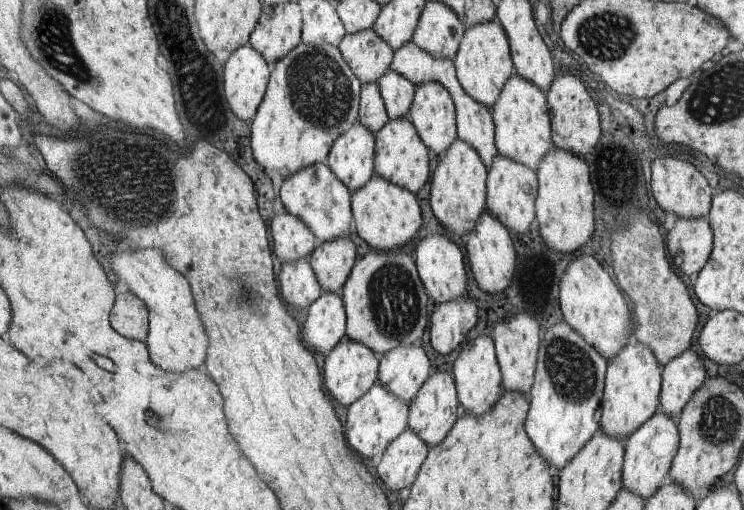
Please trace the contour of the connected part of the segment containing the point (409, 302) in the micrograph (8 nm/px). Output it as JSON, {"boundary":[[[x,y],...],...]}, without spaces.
{"boundary":[[[371,250],[351,270],[342,294],[347,308],[348,339],[366,344],[381,356],[389,350],[418,344],[428,324],[428,296],[414,260],[399,251]]]}

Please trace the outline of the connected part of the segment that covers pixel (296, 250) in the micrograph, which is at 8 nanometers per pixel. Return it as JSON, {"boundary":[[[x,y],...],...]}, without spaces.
{"boundary":[[[288,212],[273,218],[271,231],[276,241],[275,253],[282,264],[308,259],[317,246],[310,228]]]}

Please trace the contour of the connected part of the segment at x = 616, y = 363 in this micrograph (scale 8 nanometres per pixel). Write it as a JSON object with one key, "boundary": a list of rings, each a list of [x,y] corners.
{"boundary":[[[639,340],[628,343],[608,361],[599,426],[599,430],[603,430],[604,434],[626,440],[639,426],[654,417],[658,408],[658,396],[661,396],[660,382],[663,382],[658,361],[650,346]]]}

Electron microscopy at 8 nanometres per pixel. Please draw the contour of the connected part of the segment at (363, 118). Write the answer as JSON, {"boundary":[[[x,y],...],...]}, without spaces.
{"boundary":[[[364,83],[363,100],[360,101],[360,124],[371,130],[372,134],[376,134],[389,122],[390,118],[378,83]]]}

